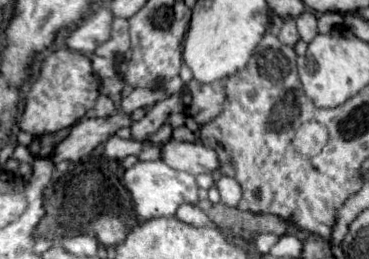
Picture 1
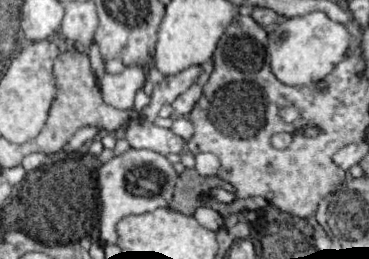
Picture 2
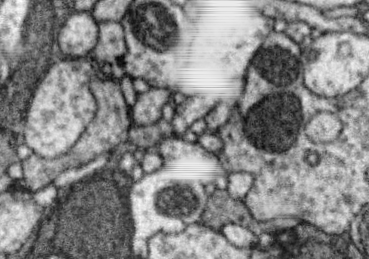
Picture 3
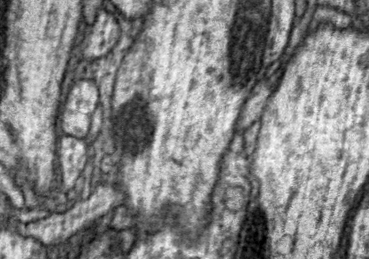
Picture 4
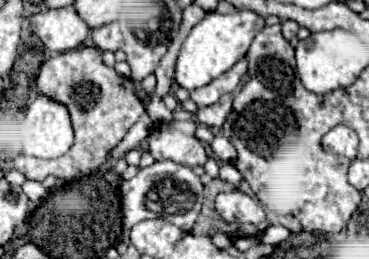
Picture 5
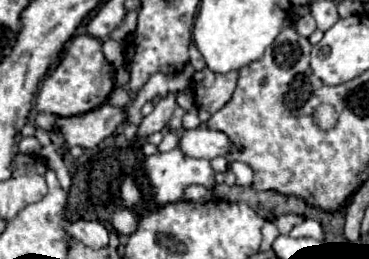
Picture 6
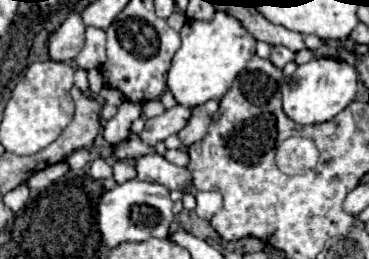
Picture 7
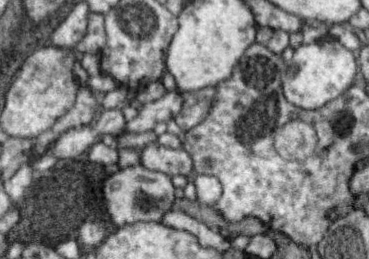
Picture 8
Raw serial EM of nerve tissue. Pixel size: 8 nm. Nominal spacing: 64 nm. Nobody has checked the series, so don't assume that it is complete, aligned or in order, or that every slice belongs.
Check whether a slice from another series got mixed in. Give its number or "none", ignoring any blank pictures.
4

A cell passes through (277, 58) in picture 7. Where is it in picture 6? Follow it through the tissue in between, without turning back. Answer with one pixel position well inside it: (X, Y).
(306, 26)

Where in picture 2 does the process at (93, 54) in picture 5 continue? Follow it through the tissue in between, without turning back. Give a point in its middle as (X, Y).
(79, 104)

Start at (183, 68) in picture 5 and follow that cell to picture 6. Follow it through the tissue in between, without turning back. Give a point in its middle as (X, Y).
(241, 13)

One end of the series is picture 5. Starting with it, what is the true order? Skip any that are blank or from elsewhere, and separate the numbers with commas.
5, 2, 3, 7, 8, 1, 6

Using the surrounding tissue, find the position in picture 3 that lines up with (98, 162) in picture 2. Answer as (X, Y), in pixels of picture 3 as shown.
(128, 181)

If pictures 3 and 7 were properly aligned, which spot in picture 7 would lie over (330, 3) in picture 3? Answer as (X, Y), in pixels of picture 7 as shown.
(315, 31)

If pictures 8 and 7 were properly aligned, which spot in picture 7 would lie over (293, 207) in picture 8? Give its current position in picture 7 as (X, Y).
(293, 222)

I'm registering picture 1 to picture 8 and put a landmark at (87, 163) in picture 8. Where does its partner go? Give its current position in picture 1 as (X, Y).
(102, 159)

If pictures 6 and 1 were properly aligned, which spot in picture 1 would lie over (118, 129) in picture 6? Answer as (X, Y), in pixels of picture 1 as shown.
(101, 140)

